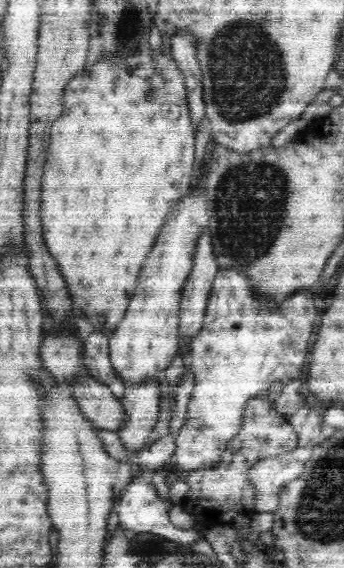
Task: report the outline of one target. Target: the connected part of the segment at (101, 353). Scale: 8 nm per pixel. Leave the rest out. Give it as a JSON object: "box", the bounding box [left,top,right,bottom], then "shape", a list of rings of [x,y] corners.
{"box":[84,332,127,399],"shape":[[[92,332],[86,338],[84,344],[84,367],[90,372],[92,379],[98,380],[100,383],[106,384],[114,392],[114,396],[123,399],[125,389],[127,388],[118,375],[111,363],[109,357],[109,340],[102,334]]]}

